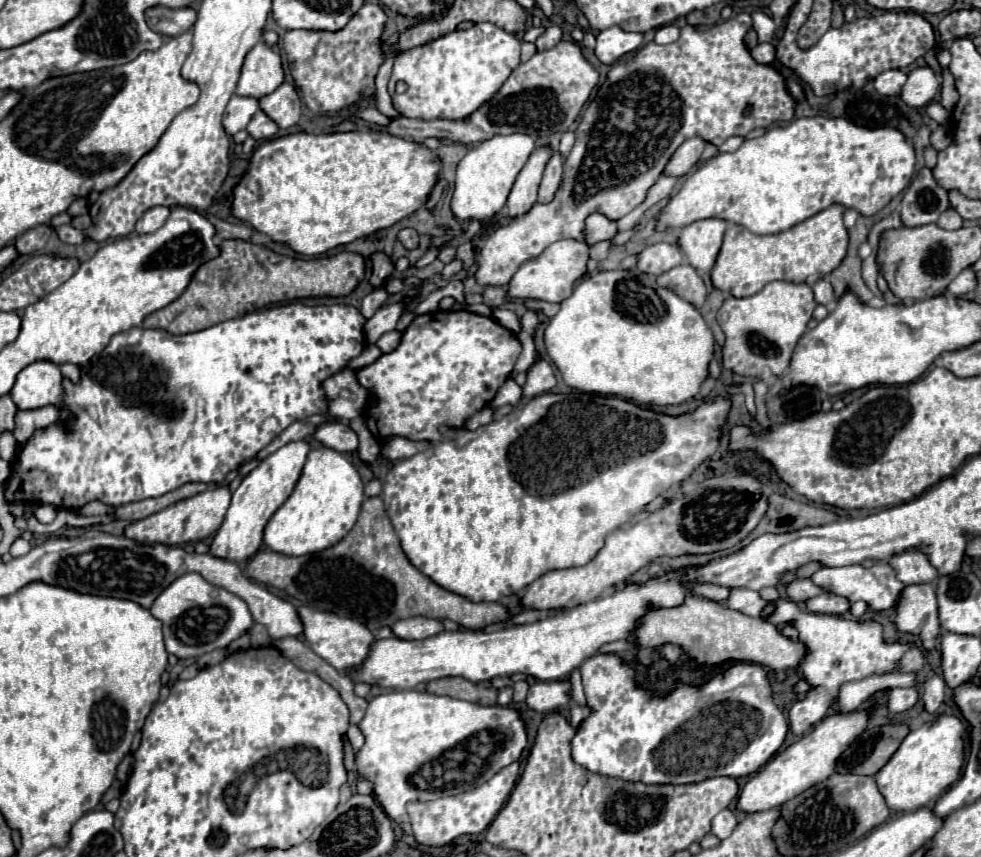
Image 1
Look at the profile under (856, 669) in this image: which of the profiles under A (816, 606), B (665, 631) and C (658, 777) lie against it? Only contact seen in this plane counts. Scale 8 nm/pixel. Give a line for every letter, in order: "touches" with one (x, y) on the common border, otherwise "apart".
A: touches (824, 613)
B: touches (803, 654)
C: touches (787, 720)

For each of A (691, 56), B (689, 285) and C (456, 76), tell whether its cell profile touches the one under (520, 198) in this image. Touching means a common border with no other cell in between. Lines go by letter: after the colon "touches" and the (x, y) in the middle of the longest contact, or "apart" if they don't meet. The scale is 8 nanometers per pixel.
A: touches (525, 212)
B: apart
C: apart

